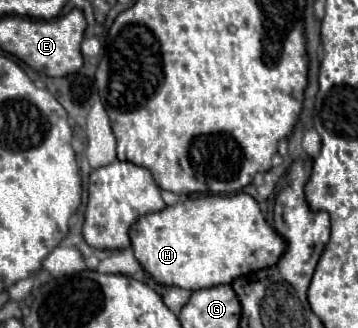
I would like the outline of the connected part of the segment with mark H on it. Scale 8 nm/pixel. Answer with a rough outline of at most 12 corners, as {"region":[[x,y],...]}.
{"region":[[249,194],[139,218],[157,284],[201,290],[271,268],[285,238]]}

